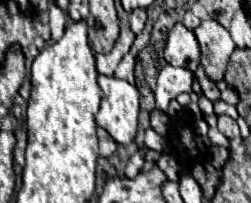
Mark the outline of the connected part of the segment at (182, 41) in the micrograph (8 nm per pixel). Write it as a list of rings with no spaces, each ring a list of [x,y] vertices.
[[[177,22],[167,34],[163,58],[171,66],[183,66],[193,72],[197,70],[199,60],[201,60],[199,44],[197,44],[195,34],[191,30],[187,30],[181,22]]]

